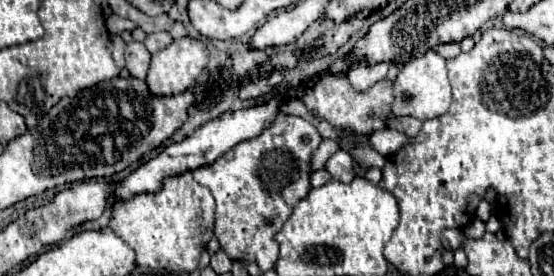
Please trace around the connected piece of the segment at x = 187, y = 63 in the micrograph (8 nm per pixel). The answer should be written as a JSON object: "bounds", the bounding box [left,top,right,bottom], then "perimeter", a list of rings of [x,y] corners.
{"bounds":[146,37,208,97],"perimeter":[[[182,37],[178,41],[172,41],[166,49],[162,49],[162,51],[152,55],[152,65],[148,69],[146,85],[148,85],[150,93],[154,93],[158,97],[184,93],[186,89],[190,89],[198,81],[198,77],[202,75],[206,63],[208,63],[208,49],[206,49],[206,45],[202,41],[198,41],[198,39]]]}

